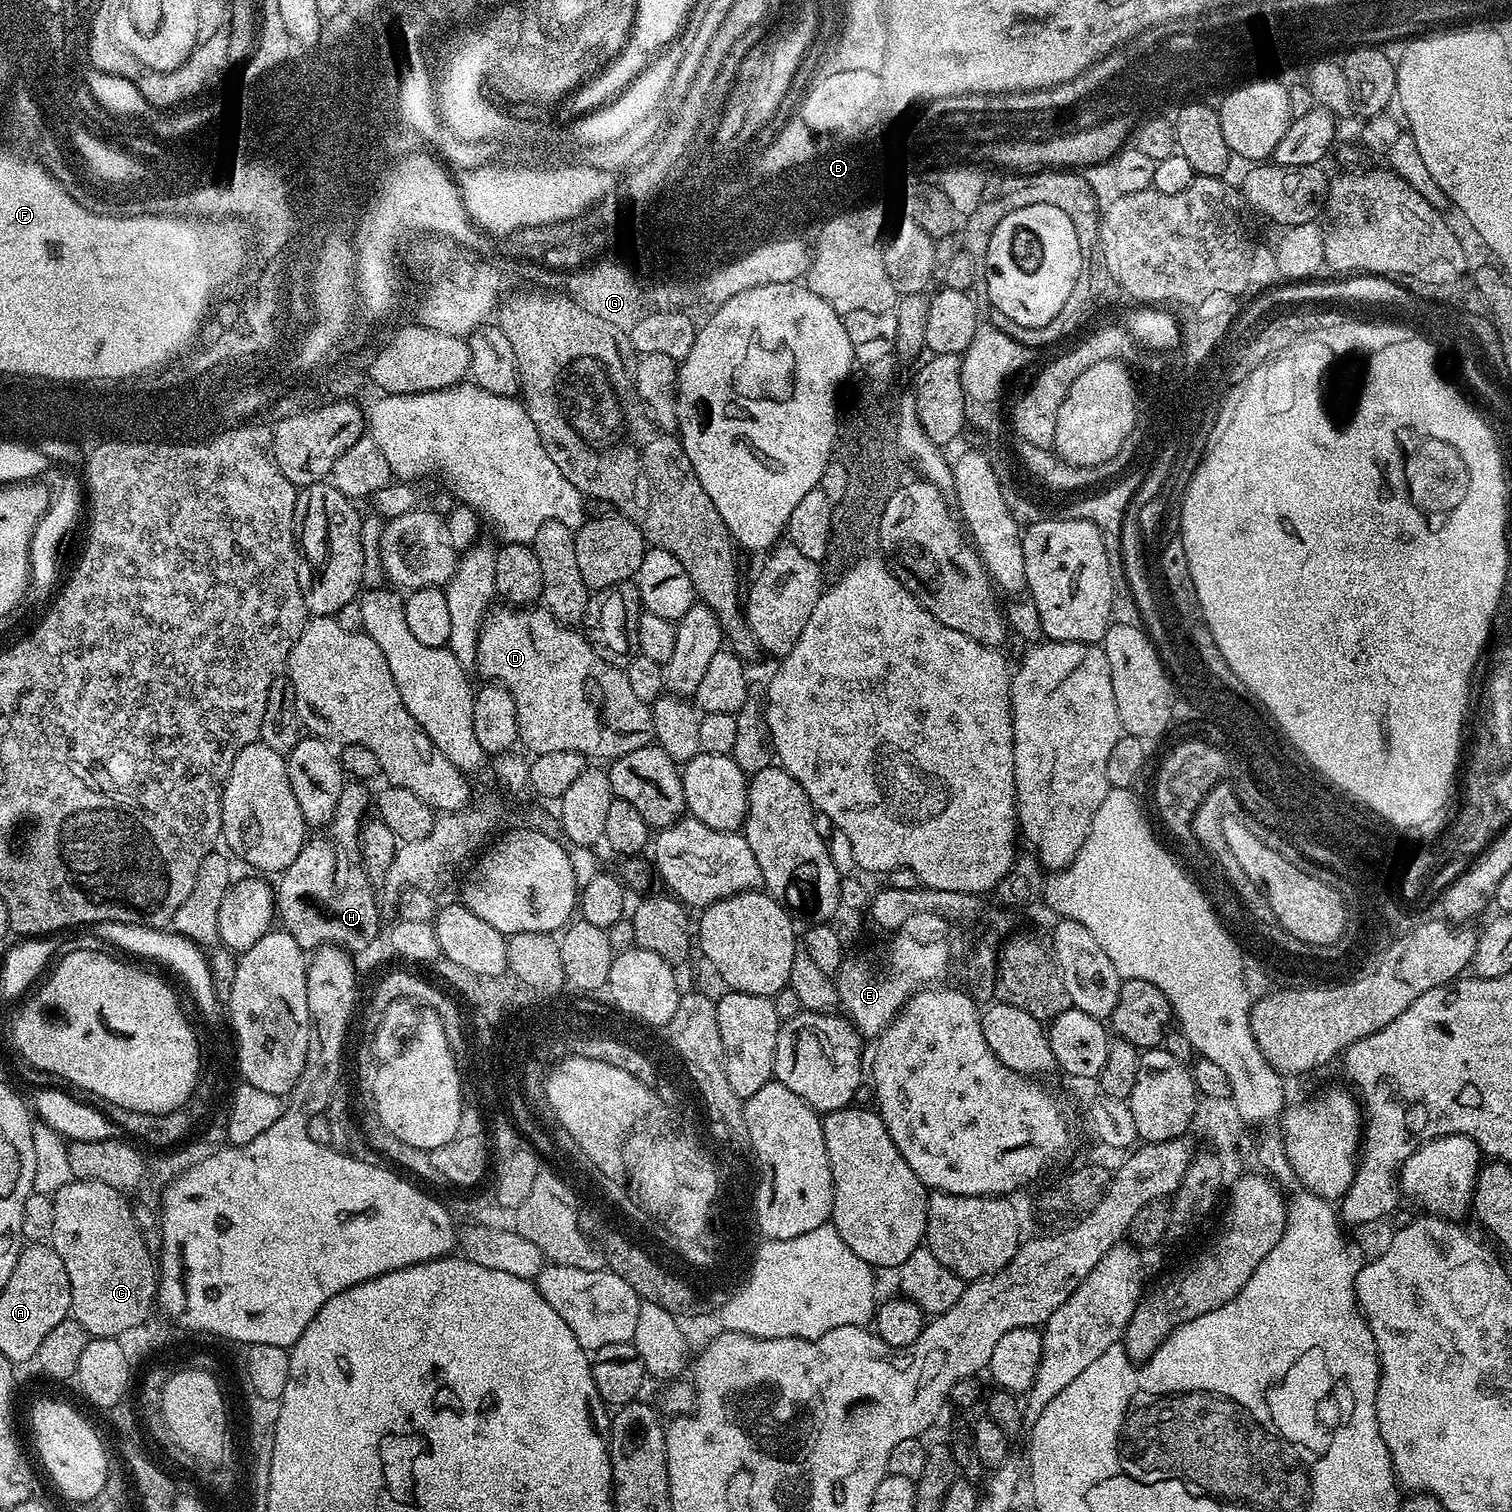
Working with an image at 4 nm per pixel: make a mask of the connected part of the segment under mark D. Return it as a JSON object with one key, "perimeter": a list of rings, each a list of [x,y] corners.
{"perimeter":[[[499,606],[493,607],[485,615],[483,622],[480,623],[480,633],[477,638],[476,646],[476,667],[477,673],[481,672],[488,682],[495,682],[510,694],[510,698],[516,703],[516,717],[518,718],[518,740],[522,745],[532,751],[532,754],[541,756],[542,754],[554,754],[554,750],[574,750],[586,758],[597,756],[600,762],[611,762],[618,759],[622,754],[630,754],[630,750],[642,750],[645,746],[653,743],[655,728],[652,721],[651,707],[635,697],[628,681],[628,673],[623,667],[615,664],[608,664],[601,658],[596,651],[588,645],[588,638],[583,631],[567,624],[560,624],[554,619],[547,608],[543,606]]]}

